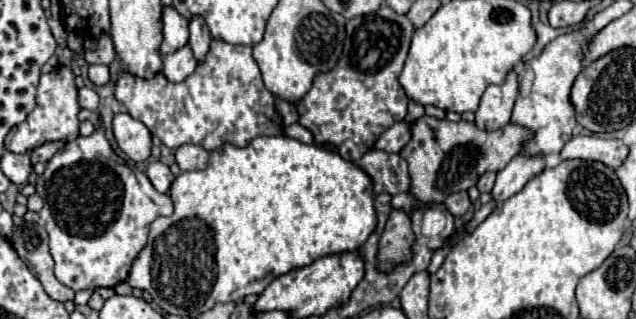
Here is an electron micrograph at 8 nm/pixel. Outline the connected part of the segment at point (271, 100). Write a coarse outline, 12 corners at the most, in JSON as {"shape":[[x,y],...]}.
{"shape":[[211,39],[187,81],[119,71],[169,149],[283,135],[249,45]]}

